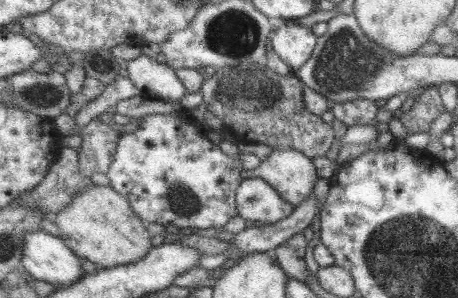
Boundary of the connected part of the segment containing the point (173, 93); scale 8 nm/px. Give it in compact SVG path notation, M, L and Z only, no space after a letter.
M137 54L129 62L127 71L143 99L179 100L186 93L174 69L158 64L146 55Z

